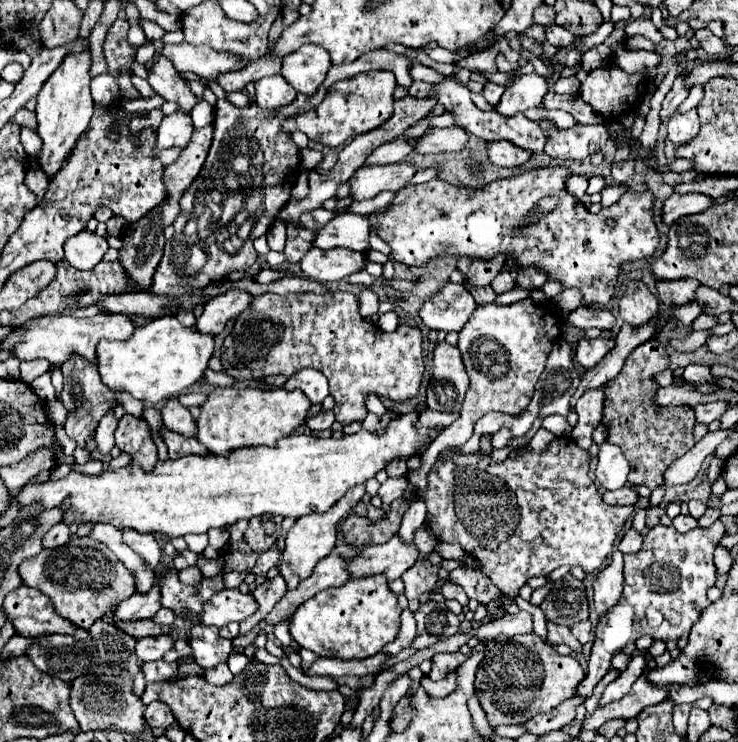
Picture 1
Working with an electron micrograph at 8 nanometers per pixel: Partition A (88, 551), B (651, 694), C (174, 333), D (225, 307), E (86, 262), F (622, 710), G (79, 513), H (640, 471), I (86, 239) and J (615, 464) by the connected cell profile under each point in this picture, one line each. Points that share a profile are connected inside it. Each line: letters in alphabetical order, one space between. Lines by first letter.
A
B F
C
D
E I
G
H
J

